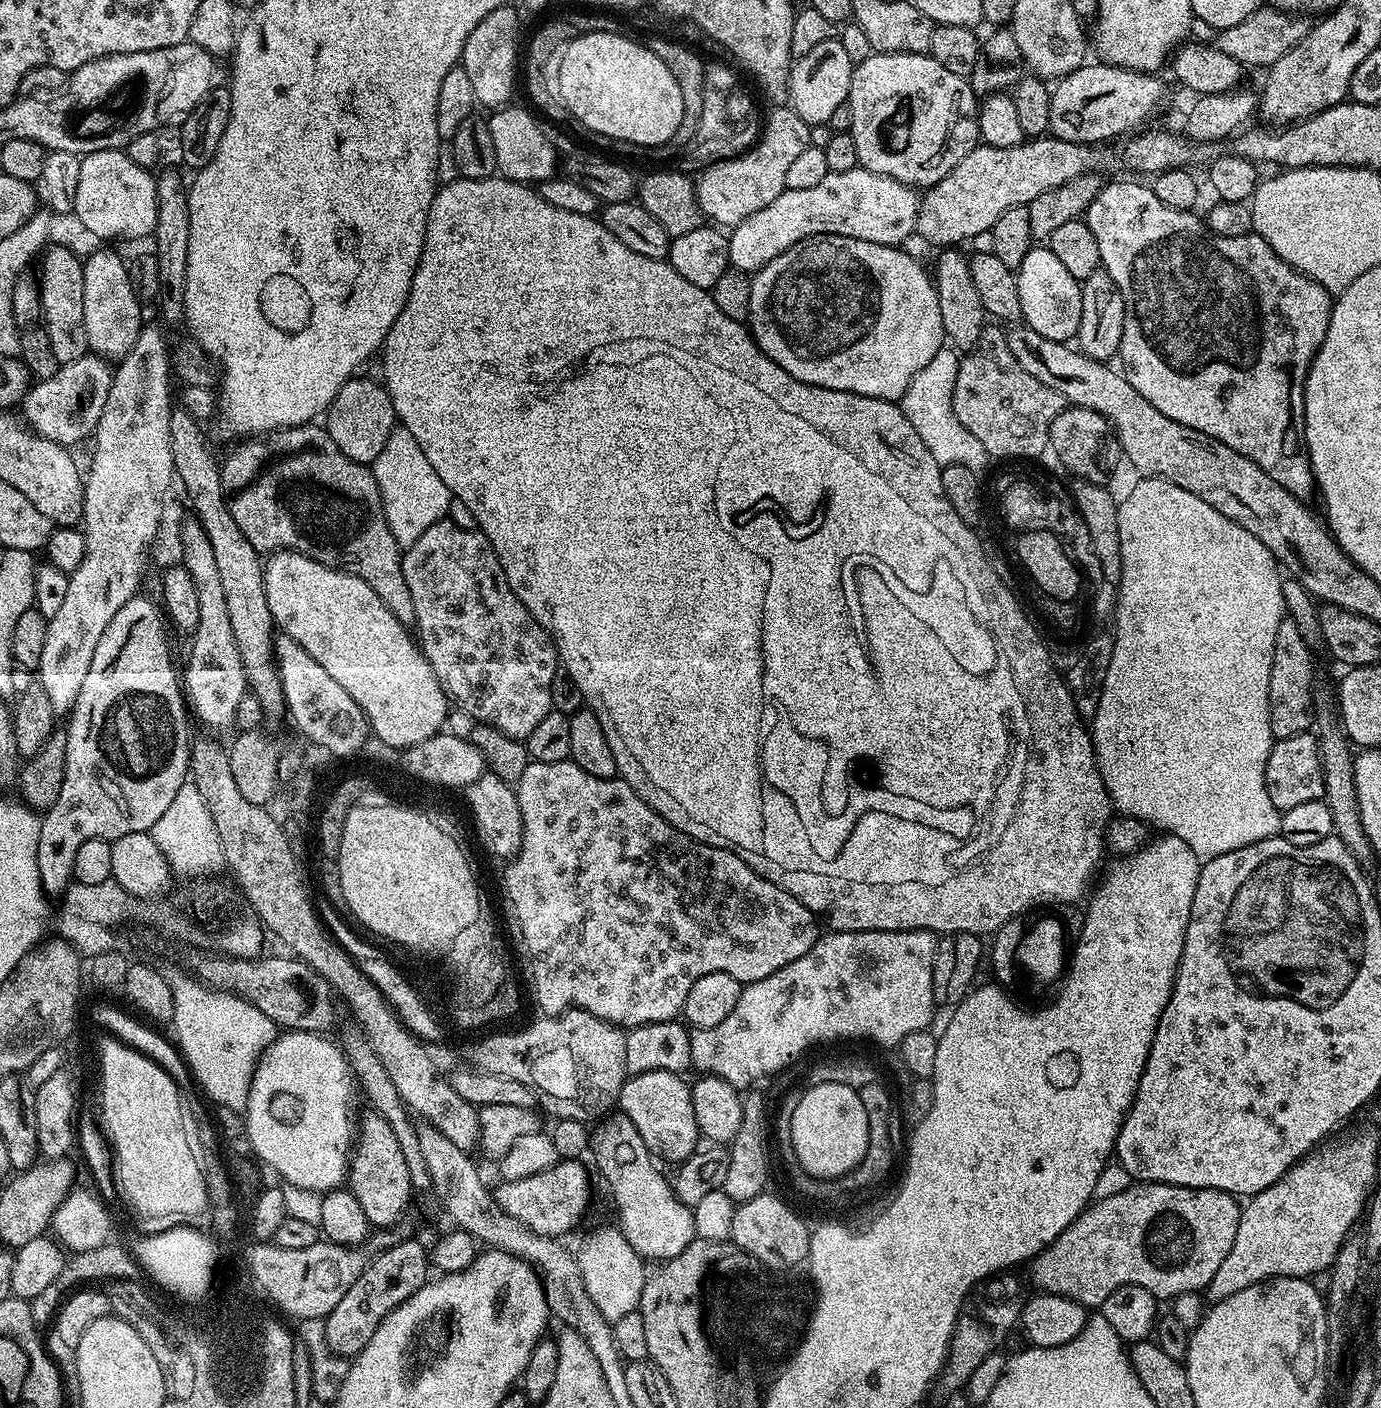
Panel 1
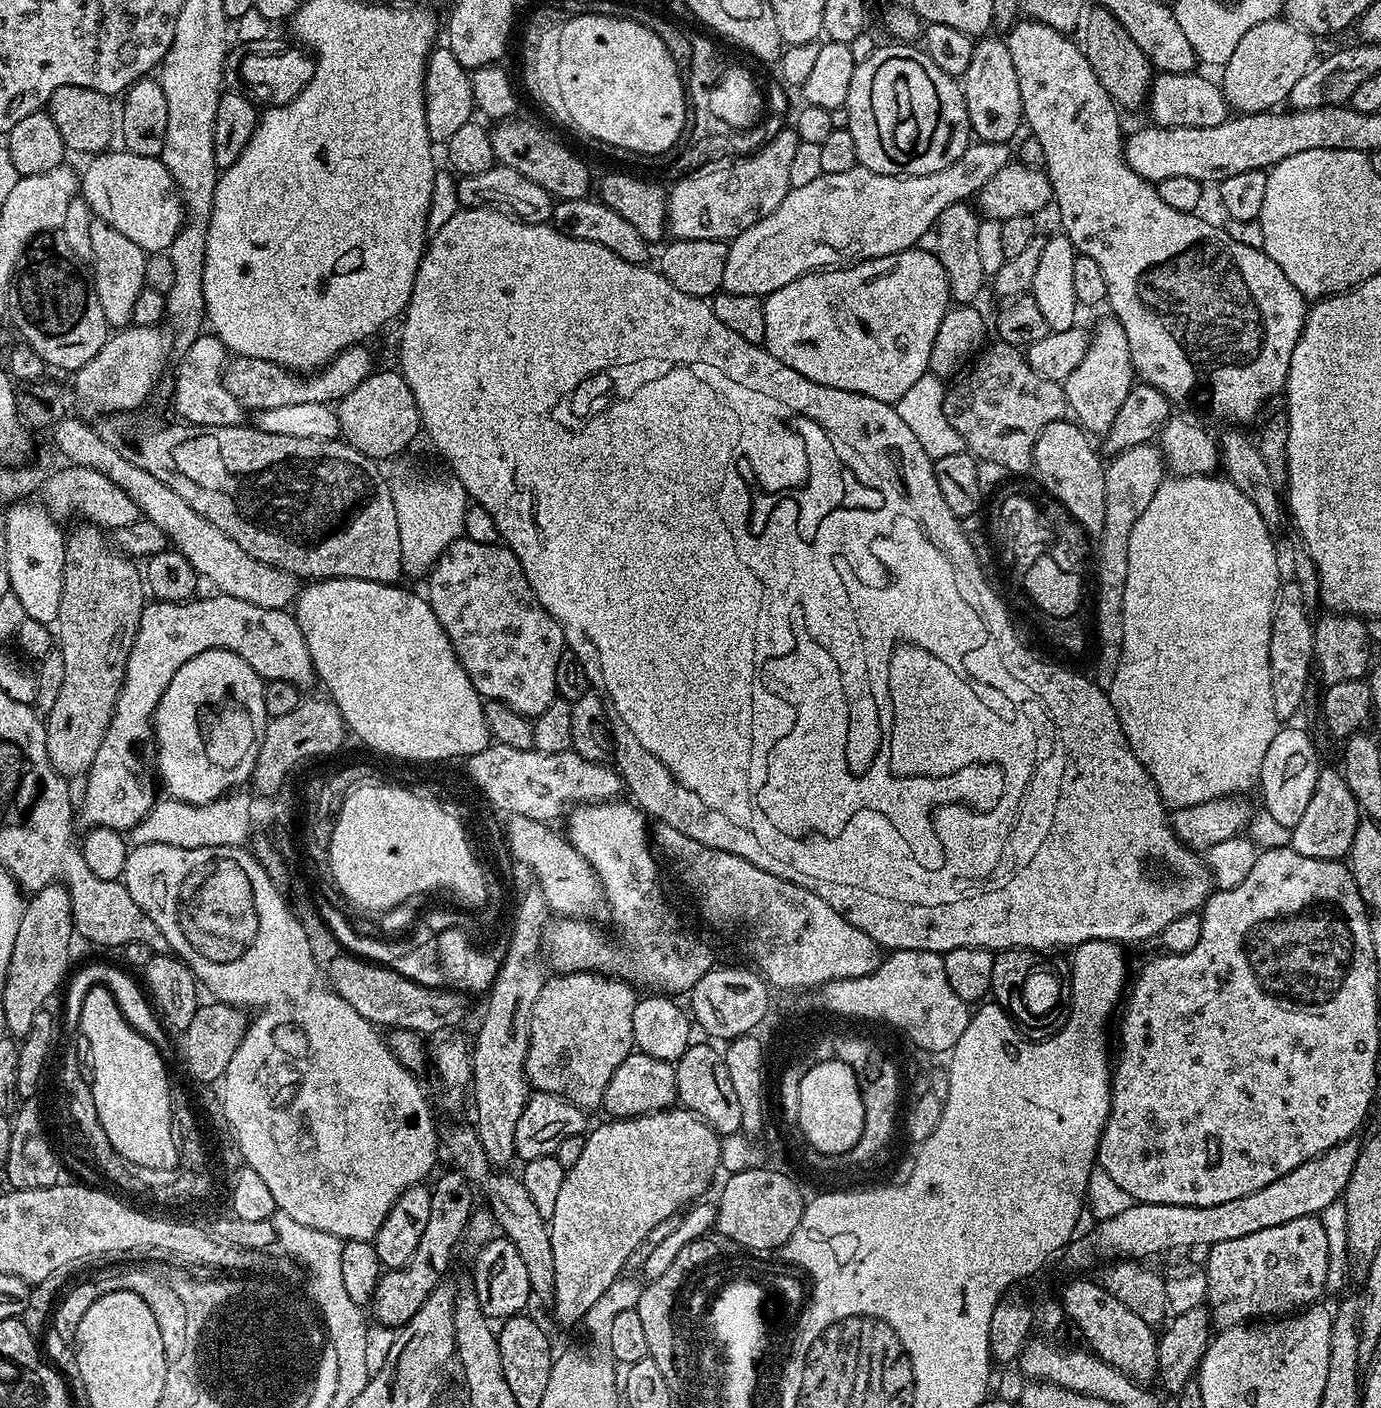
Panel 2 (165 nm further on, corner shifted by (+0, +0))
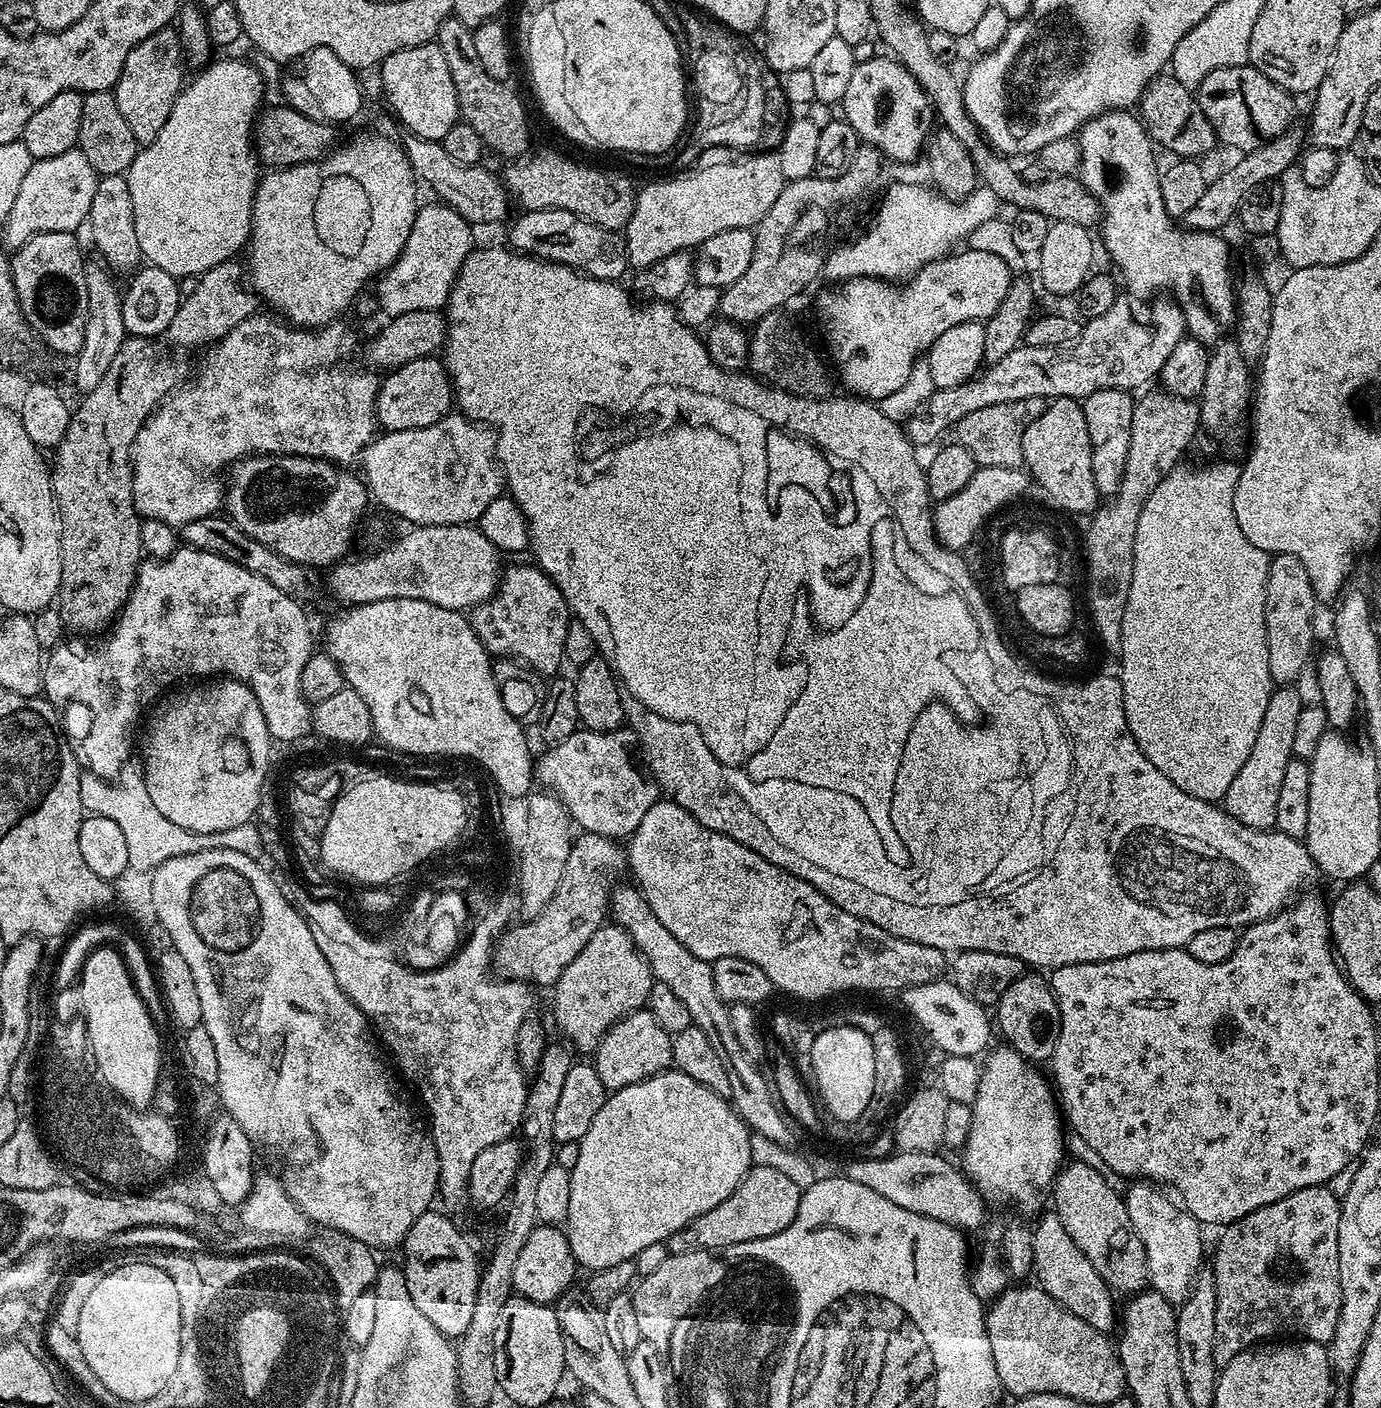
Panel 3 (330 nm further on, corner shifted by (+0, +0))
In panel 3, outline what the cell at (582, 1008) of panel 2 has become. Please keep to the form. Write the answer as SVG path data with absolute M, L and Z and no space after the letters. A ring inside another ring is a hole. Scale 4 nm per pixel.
M615 922L604 923L594 930L594 934L590 934L590 942L582 946L578 958L562 970L554 985L556 1001L552 1008L556 1011L556 1024L565 1036L561 1037L577 1053L595 1053L604 1035L623 1016L641 1011L647 1005L653 983L650 966L636 949L636 943L626 929Z

